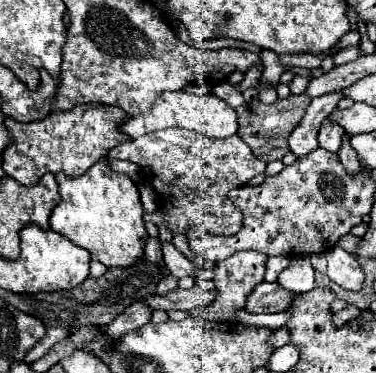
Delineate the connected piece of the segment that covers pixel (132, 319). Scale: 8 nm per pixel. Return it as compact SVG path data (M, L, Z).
M135 302L121 316L117 316L111 324L107 324L105 334L111 340L119 340L121 336L145 326L149 318L151 318L151 310L143 302Z

